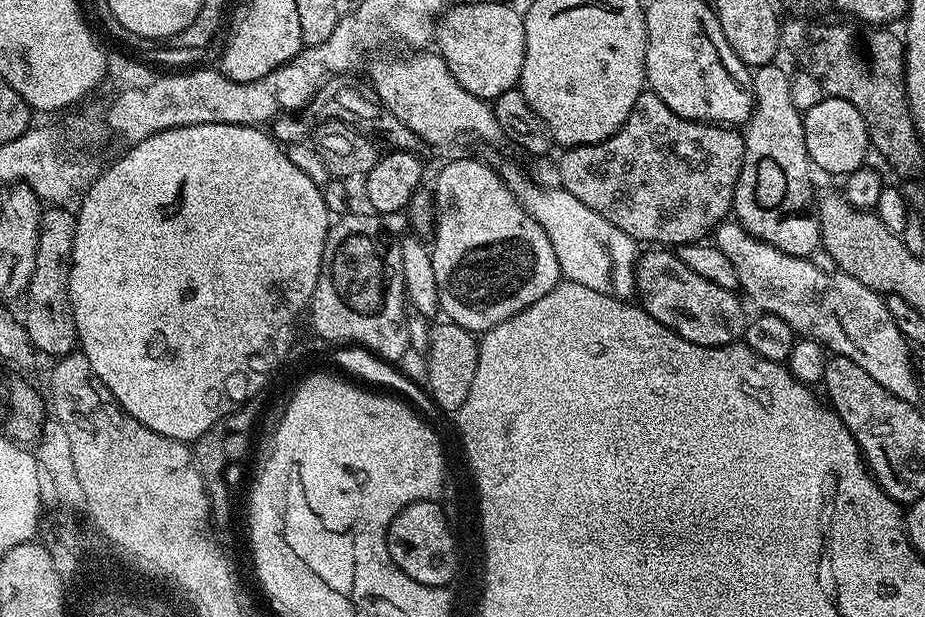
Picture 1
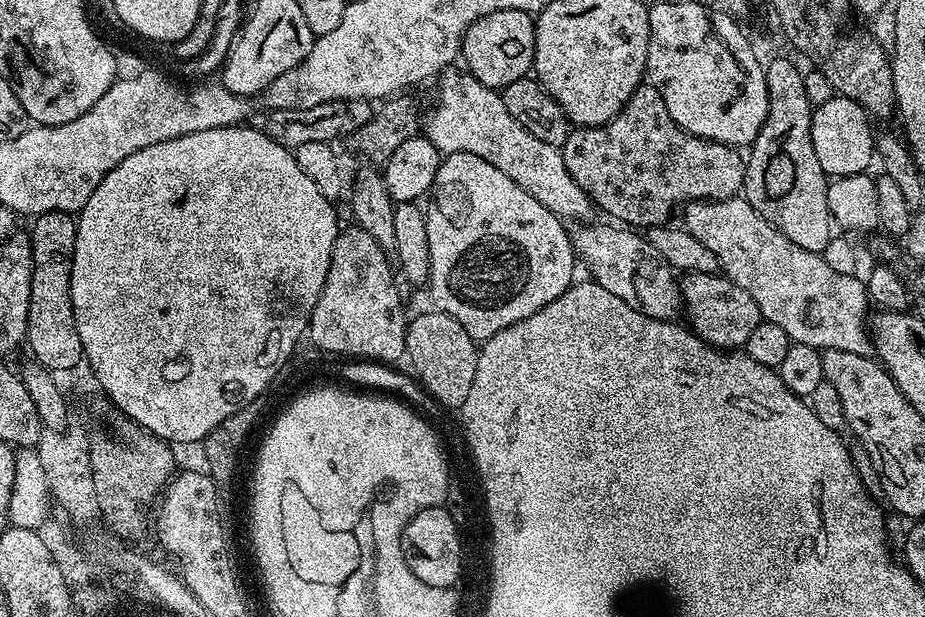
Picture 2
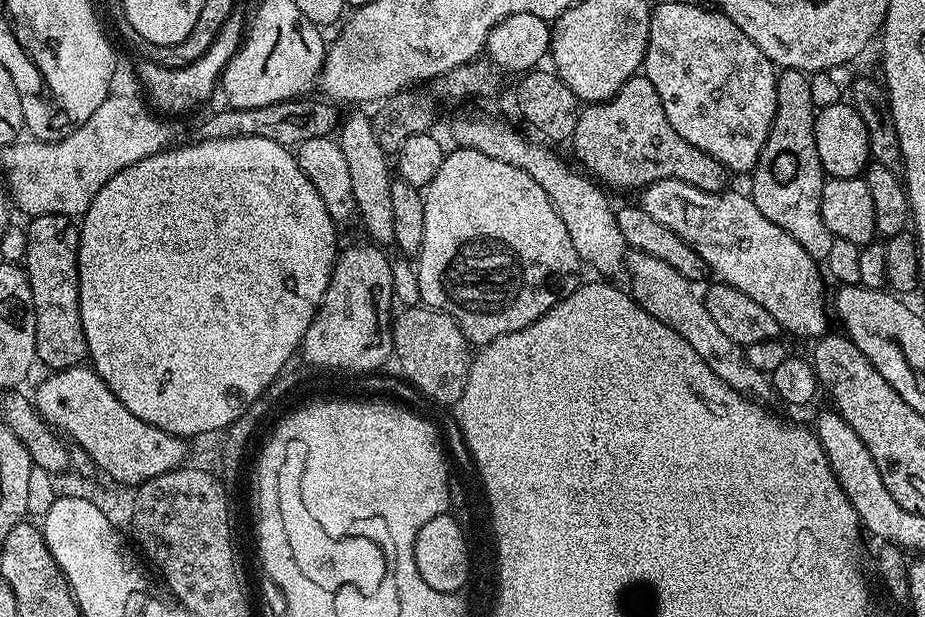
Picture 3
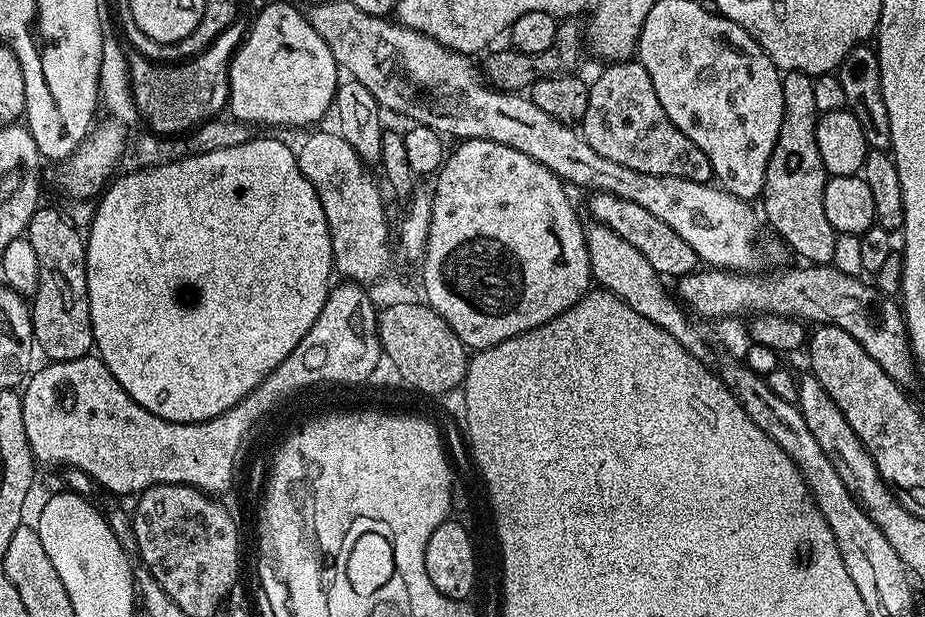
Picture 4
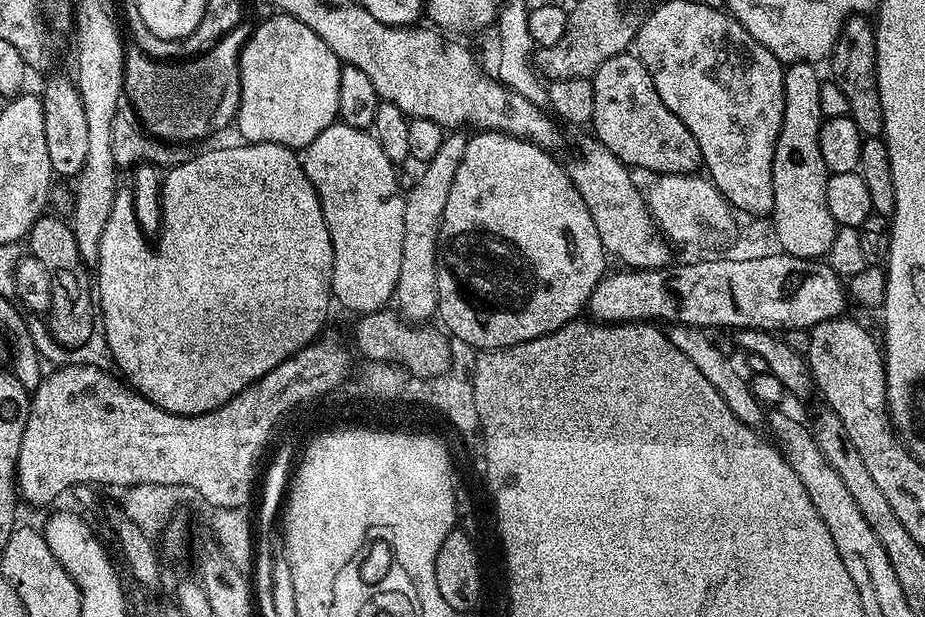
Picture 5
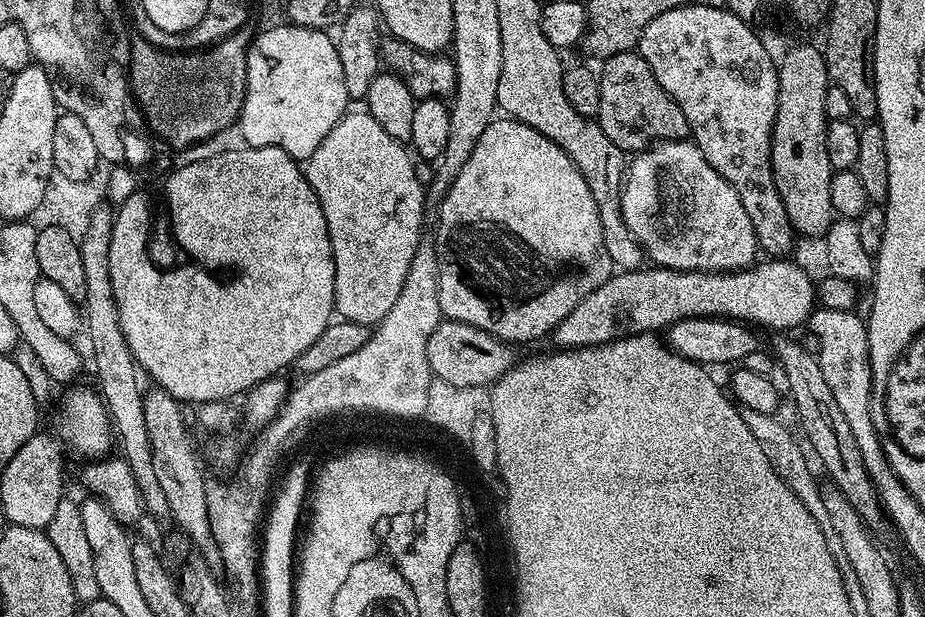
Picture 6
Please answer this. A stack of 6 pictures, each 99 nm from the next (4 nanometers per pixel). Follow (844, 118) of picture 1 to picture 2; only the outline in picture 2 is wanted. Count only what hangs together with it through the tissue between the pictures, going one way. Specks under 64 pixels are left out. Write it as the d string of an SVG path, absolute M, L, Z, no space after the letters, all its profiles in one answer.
M834 94L830 102L815 105L812 114L812 141L814 154L818 154L818 166L829 178L868 172L874 164L873 121L864 107L845 96Z

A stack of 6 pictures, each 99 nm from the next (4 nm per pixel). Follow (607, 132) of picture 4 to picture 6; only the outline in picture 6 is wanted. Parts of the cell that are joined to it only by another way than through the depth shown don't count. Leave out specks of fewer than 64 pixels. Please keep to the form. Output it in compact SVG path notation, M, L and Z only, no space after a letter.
M639 51L619 52L603 61L604 69L599 69L600 78L600 115L598 123L601 130L625 154L643 152L645 148L665 140L682 140L689 135L686 114L678 110L678 102L658 86L658 78L654 78L654 70L642 59Z

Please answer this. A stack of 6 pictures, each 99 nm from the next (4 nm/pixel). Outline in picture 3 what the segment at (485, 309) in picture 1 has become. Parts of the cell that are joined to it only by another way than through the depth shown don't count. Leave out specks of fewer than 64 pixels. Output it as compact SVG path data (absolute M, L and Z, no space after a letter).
M459 146L453 149L453 152L451 149L445 155L438 174L434 174L434 178L422 192L426 222L422 225L422 246L418 253L420 261L416 264L416 284L420 287L421 298L419 299L425 305L452 316L454 322L464 331L465 338L468 339L470 345L483 346L494 338L502 338L502 334L510 334L514 330L522 330L522 326L530 326L530 322L542 318L542 314L549 312L562 297L569 296L578 286L576 275L579 274L580 268L582 269L582 261L579 254L575 252L569 231L566 230L565 223L551 204L550 198L541 186L530 178L526 170L516 169L509 163L490 158L489 155L482 154L482 150L470 150Z

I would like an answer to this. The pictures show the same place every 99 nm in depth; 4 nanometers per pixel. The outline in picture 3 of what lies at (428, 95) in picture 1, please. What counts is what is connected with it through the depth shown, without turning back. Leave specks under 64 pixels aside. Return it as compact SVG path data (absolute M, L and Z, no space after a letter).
M460 120L453 126L452 132L456 135L455 143L459 147L482 150L482 154L487 154L490 158L497 158L516 169L526 170L530 178L533 178L550 198L551 204L569 231L575 252L587 267L592 266L604 275L601 276L604 278L616 278L612 276L623 273L627 263L628 247L622 232L618 230L615 209L611 208L607 196L593 179L579 171L574 172L550 149L540 144L532 144L518 131L500 122Z

